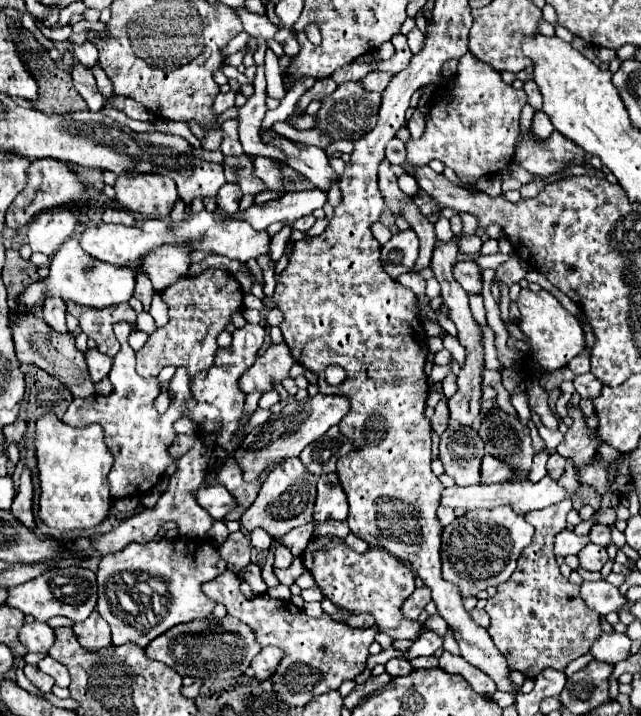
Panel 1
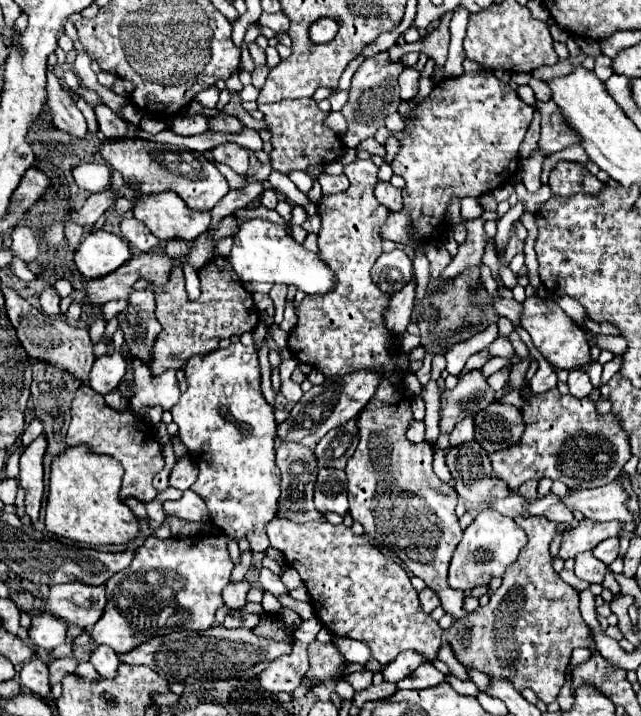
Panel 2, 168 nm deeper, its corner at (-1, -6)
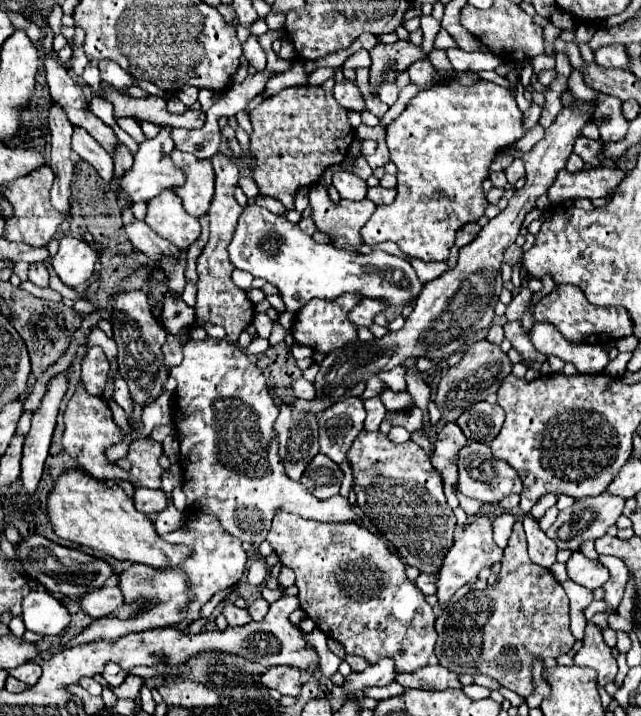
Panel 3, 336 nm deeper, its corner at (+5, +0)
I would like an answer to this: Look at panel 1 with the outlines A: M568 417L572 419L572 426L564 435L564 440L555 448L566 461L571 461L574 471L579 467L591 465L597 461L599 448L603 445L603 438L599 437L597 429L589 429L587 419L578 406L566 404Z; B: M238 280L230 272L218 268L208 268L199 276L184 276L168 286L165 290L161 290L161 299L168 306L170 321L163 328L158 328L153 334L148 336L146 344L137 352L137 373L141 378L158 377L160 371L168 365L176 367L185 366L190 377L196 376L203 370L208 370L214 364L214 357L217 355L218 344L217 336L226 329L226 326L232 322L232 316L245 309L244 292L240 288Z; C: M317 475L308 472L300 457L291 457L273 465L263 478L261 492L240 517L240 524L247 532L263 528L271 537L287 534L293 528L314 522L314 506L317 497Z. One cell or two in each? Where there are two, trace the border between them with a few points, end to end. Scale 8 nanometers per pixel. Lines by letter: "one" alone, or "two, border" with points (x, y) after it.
A: one
B: one
C: one

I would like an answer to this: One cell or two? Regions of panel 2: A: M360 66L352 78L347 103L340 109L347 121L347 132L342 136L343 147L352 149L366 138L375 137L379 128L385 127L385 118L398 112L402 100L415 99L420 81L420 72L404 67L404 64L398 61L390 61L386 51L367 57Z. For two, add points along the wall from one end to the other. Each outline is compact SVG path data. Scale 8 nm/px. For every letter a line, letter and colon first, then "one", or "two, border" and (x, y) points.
A: two, border (404, 67), (395, 77), (399, 96), (402, 99)

